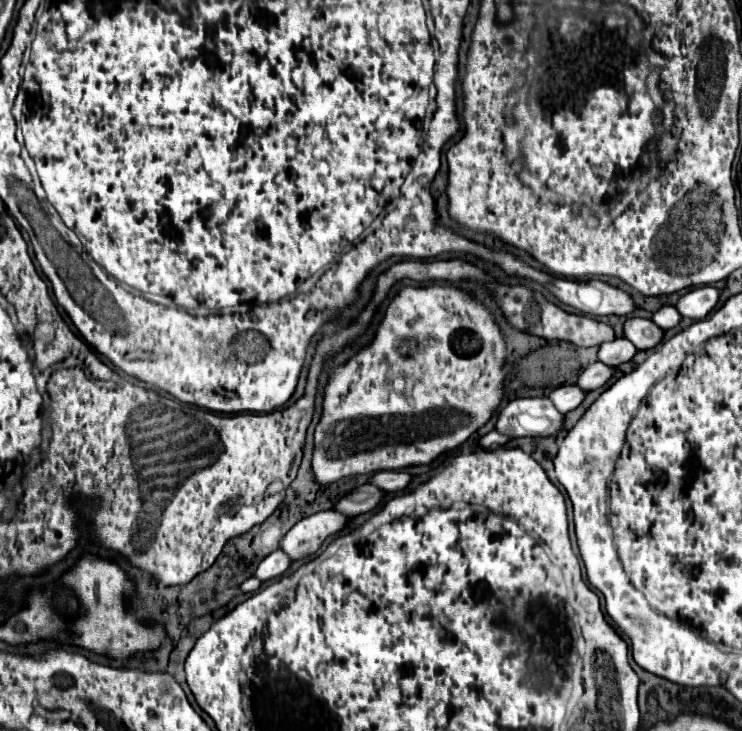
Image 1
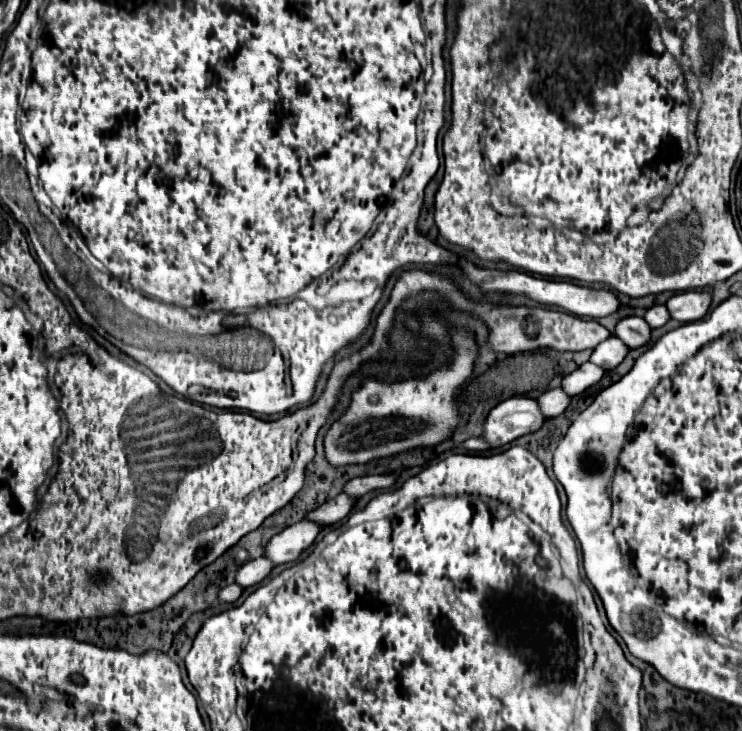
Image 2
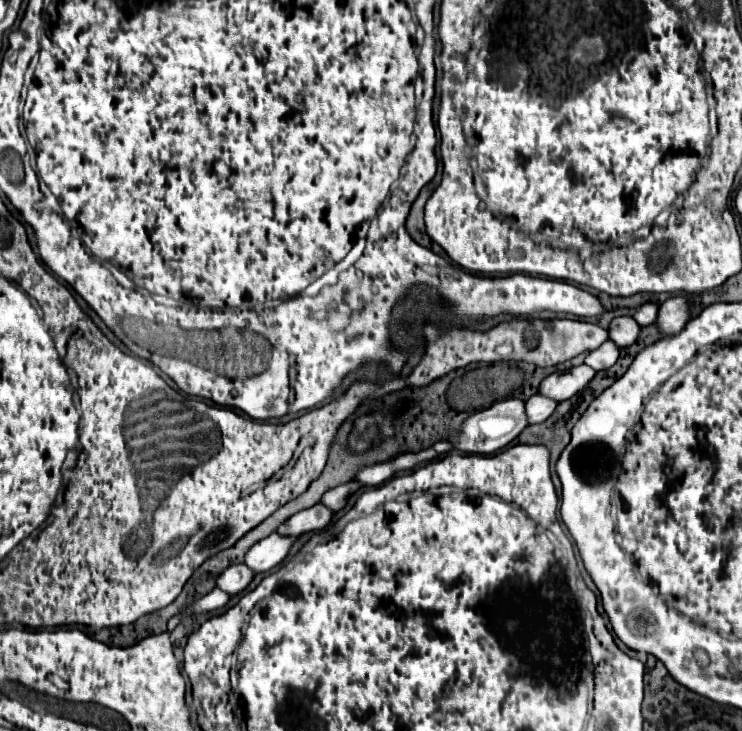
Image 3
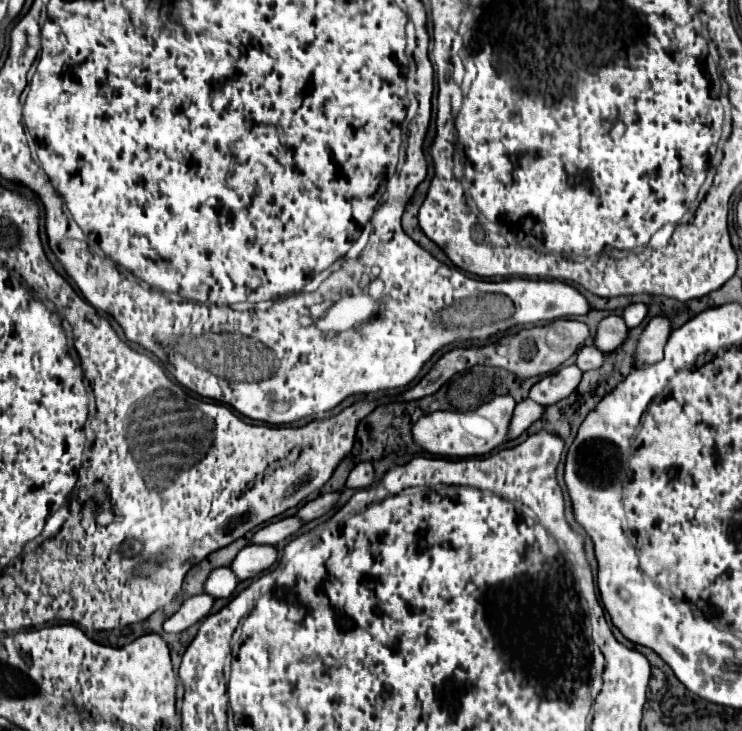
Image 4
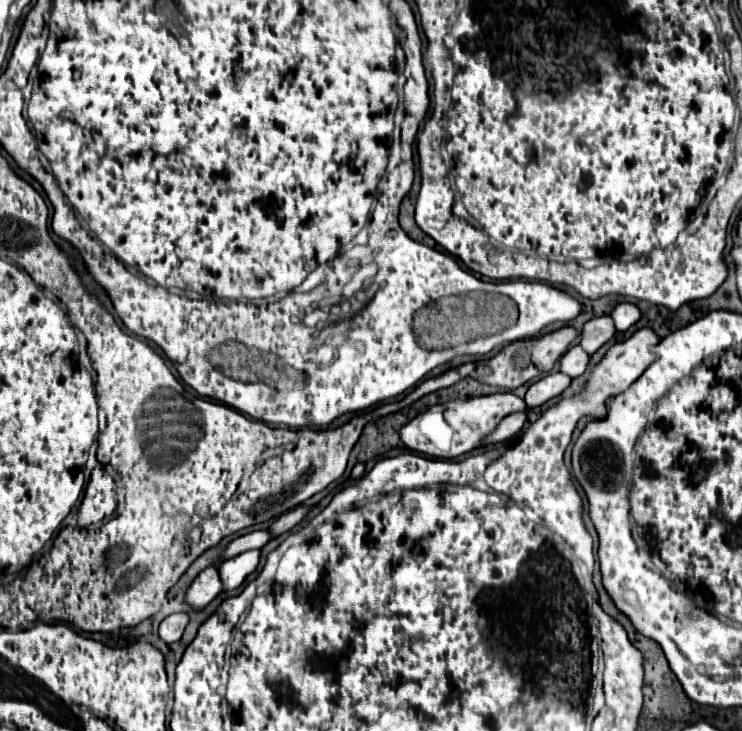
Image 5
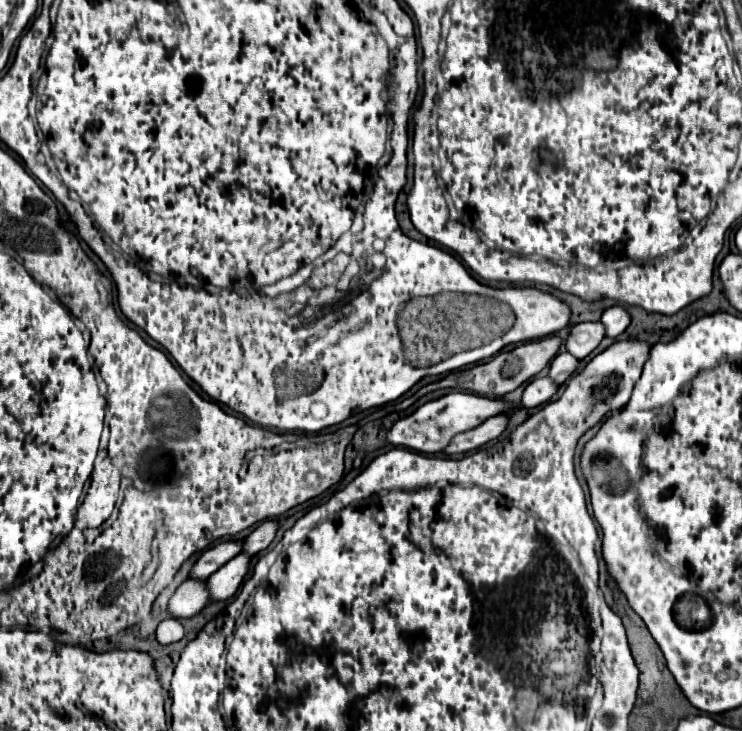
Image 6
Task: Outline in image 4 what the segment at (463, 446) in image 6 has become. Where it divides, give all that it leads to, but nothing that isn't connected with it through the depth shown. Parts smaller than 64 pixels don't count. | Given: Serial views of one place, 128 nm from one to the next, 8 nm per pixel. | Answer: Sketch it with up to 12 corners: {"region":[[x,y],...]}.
{"region":[[522,400],[510,424],[510,438],[518,438],[544,414],[544,406]]}

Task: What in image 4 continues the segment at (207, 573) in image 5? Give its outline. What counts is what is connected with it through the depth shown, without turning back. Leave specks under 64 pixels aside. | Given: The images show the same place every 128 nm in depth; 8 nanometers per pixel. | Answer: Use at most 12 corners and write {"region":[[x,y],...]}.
{"region":[[216,568],[206,580],[206,594],[228,598],[238,586],[230,568]]}

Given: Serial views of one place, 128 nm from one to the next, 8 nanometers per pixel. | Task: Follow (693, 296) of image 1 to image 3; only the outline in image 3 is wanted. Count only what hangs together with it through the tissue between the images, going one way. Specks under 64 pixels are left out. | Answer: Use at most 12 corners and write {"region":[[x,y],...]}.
{"region":[[684,296],[668,298],[656,326],[672,336],[690,320]]}

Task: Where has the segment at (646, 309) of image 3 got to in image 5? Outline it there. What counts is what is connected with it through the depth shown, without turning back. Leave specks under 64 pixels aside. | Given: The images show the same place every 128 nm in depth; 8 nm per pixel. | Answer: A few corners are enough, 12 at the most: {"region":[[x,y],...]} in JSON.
{"region":[[622,302],[612,318],[618,332],[628,330],[640,320],[636,304]]}

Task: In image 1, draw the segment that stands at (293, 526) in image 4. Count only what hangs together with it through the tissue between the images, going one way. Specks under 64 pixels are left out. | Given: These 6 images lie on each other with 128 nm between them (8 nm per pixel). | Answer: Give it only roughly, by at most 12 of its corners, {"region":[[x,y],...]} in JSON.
{"region":[[364,484],[334,510],[346,516],[372,512],[382,502],[384,490]]}

